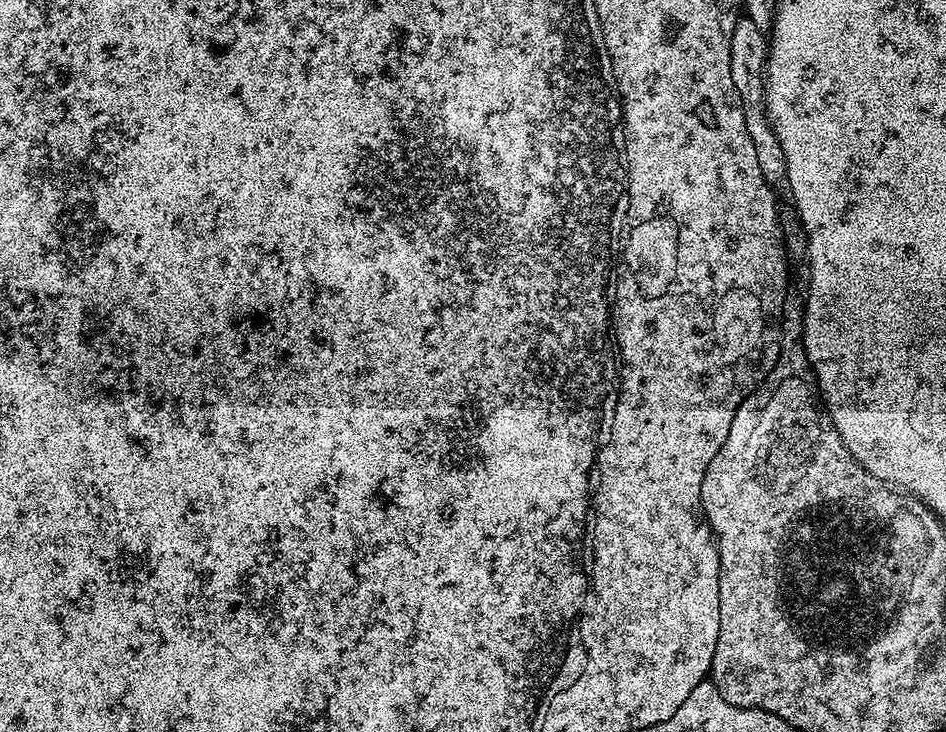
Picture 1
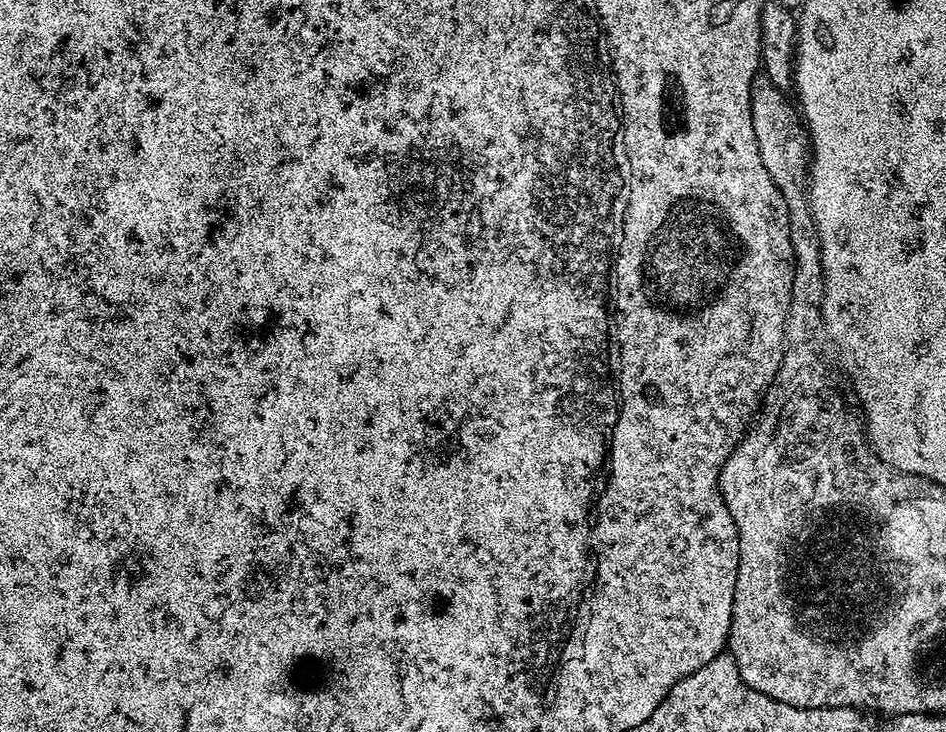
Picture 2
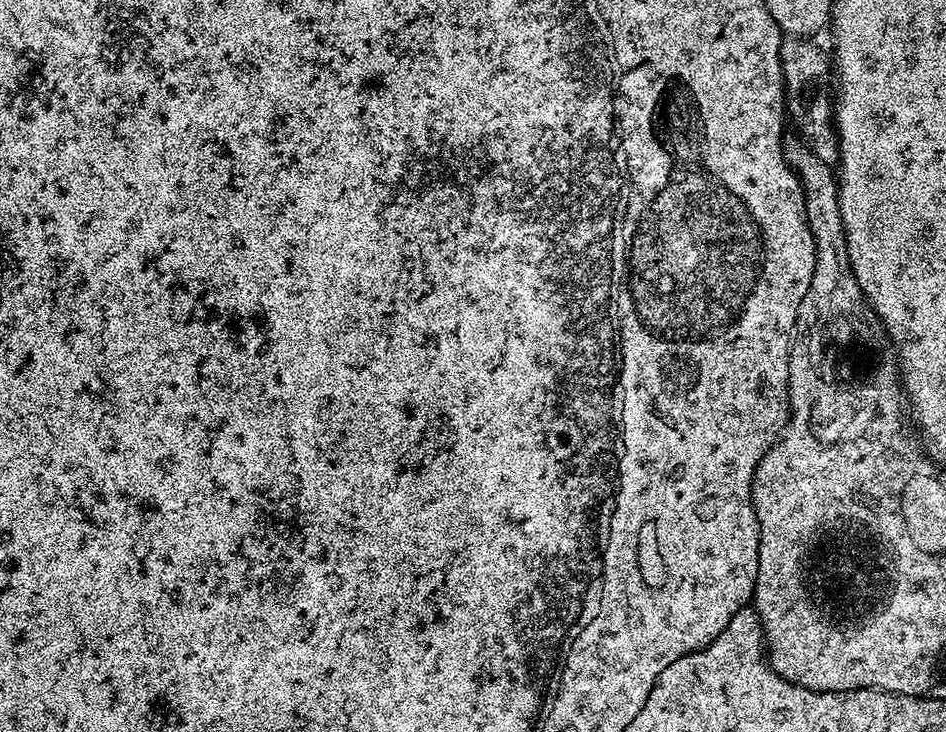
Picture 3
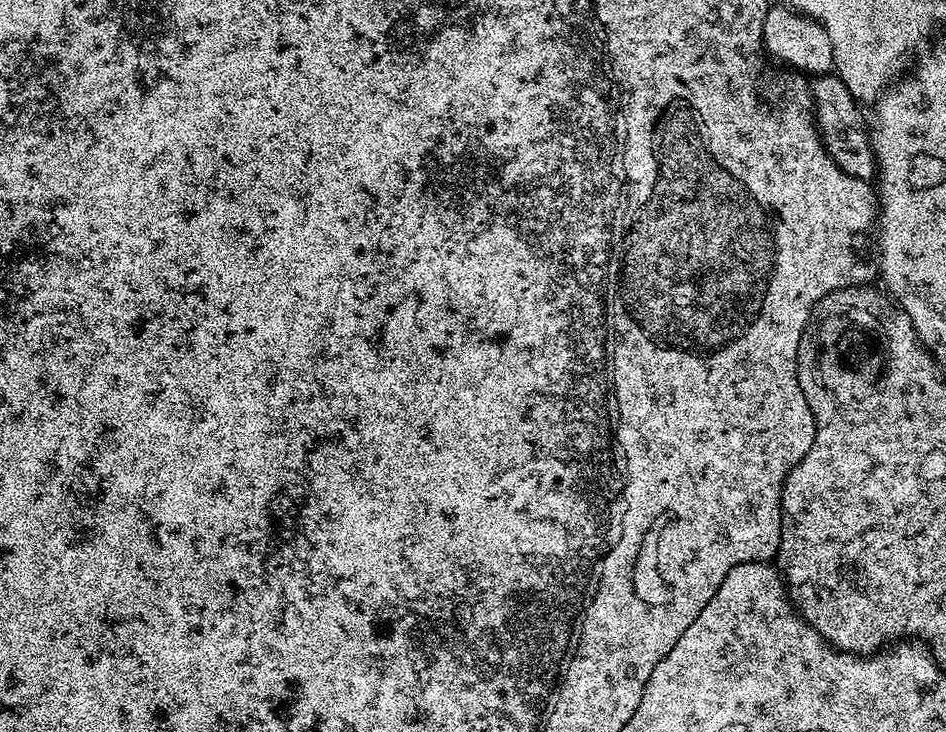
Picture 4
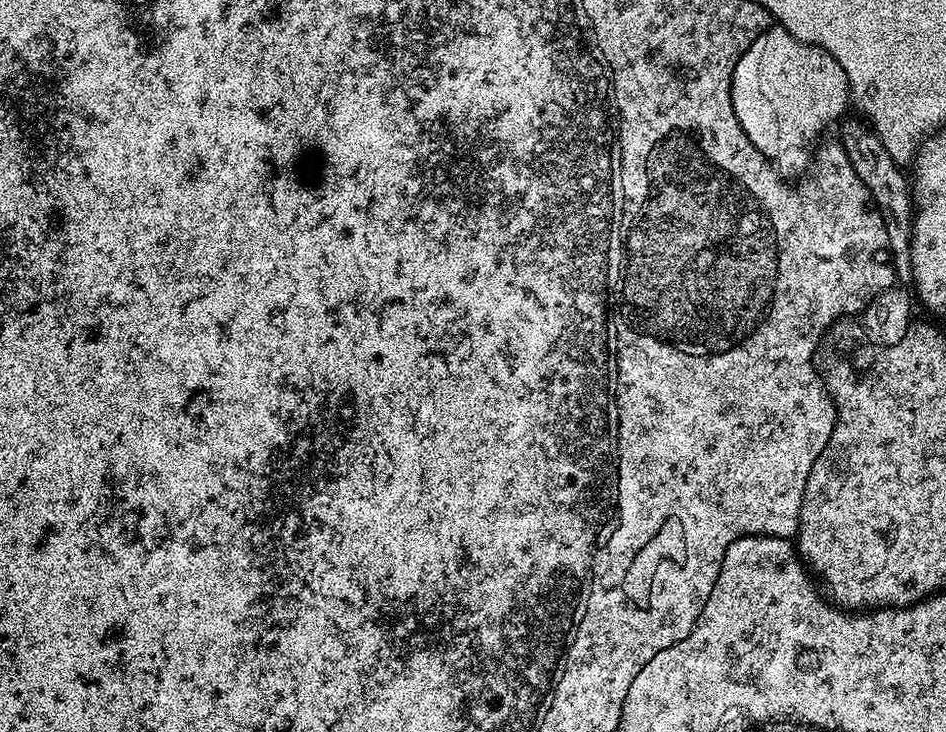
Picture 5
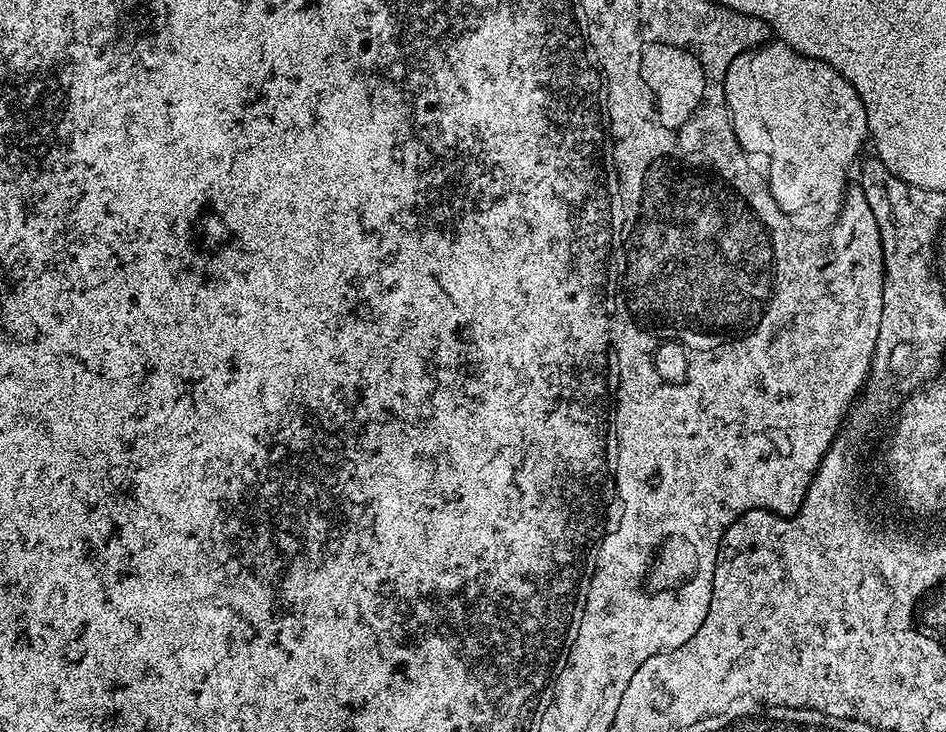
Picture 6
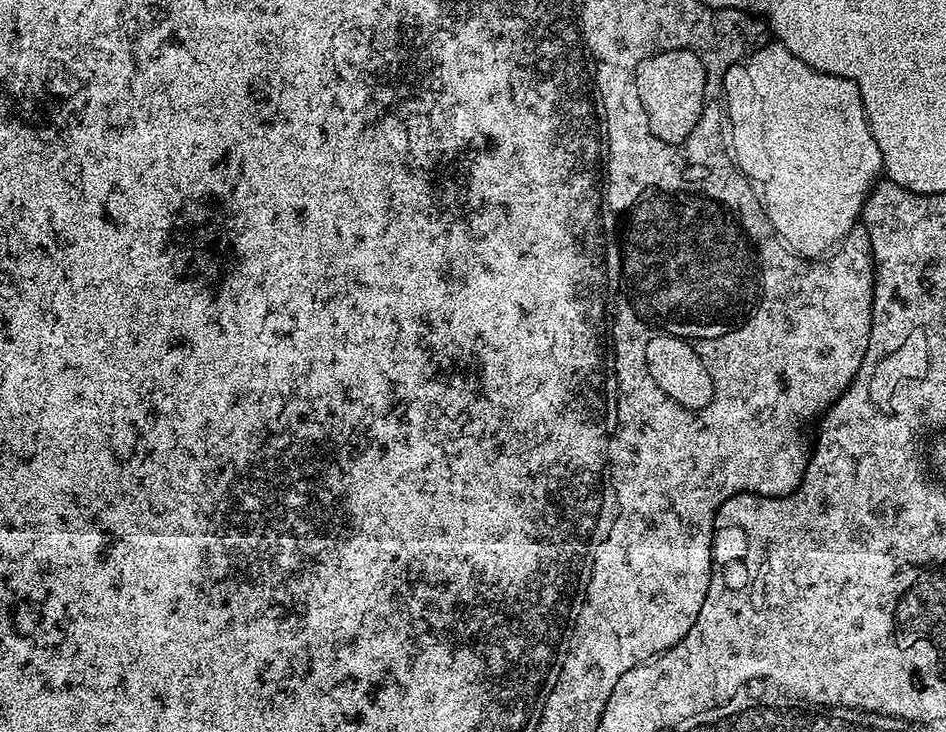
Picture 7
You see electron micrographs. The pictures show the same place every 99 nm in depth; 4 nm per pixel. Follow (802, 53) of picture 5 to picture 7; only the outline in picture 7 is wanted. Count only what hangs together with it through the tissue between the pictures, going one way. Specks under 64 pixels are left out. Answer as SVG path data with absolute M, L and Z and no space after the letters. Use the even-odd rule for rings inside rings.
M769 42L763 48L748 53L740 63L732 64L730 70L726 70L722 100L726 105L726 124L730 129L730 151L736 161L736 167L758 189L764 213L768 215L768 221L771 222L776 235L795 255L802 256L806 260L816 262L827 257L833 249L843 245L845 238L850 234L850 230L857 227L868 193L871 192L873 184L881 179L884 166L882 154L878 150L878 142L874 142L874 134L868 125L862 94L858 90L858 86L853 80L814 70L810 66L806 66L806 62L802 62L802 58L790 54L790 50L786 50L784 44Z

